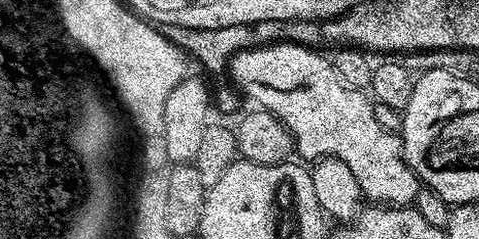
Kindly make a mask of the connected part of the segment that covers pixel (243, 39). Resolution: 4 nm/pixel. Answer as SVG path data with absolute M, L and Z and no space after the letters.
M258 21L256 25L232 25L218 29L188 29L182 25L174 25L168 30L167 36L196 64L198 61L209 72L211 101L216 112L218 109L221 113L233 113L240 107L241 101L243 102L242 94L231 84L229 76L229 62L234 55L243 49L255 49L258 45L301 45L301 39L305 37L305 27L291 21Z

